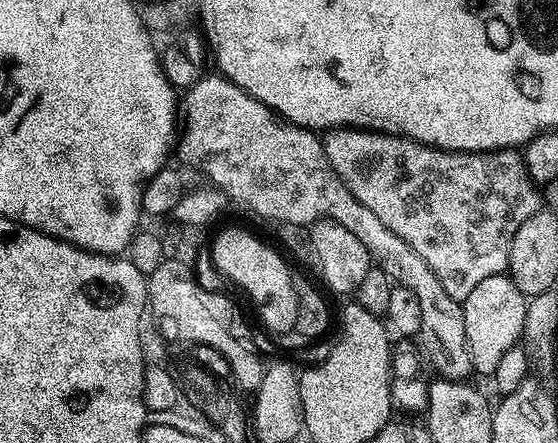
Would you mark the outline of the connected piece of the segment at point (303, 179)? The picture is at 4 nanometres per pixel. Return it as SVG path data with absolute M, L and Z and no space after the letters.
M221 74L203 75L202 79L197 80L192 87L185 89L184 92L184 116L186 112L186 129L180 132L180 148L182 144L182 152L194 164L203 164L206 172L210 175L209 183L217 188L219 192L230 196L242 208L247 208L250 212L255 212L258 216L263 216L266 220L274 220L275 225L282 223L296 223L305 226L313 225L315 220L325 218L334 220L340 226L344 226L344 230L348 230L357 240L364 245L364 250L368 250L370 255L370 263L375 268L384 270L384 274L388 274L388 278L393 280L395 285L400 288L412 290L412 294L416 294L416 298L420 298L420 330L418 331L417 343L422 343L421 351L424 353L425 359L430 359L432 367L438 371L437 375L443 380L453 380L455 382L469 381L472 376L474 367L472 366L472 358L468 354L468 338L464 334L464 310L462 309L462 301L452 298L452 294L448 294L448 290L444 290L444 286L440 286L440 278L436 278L436 274L432 274L432 270L428 270L428 262L424 262L424 258L420 258L420 254L416 254L416 250L412 250L412 246L408 246L408 242L404 242L404 238L400 238L398 234L392 234L392 230L388 230L388 226L384 226L384 222L380 222L380 218L376 218L376 214L372 214L372 210L368 210L368 206L364 206L364 202L356 202L356 198L352 194L352 190L348 190L348 186L344 186L342 179L336 174L336 170L332 170L332 166L326 157L326 151L319 139L311 129L301 128L295 124L290 124L286 120L279 118L268 106L264 106L264 102L260 102L256 98L244 91L240 86L236 86L231 80L226 79Z

